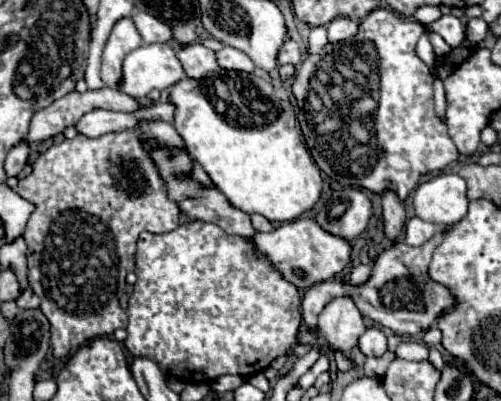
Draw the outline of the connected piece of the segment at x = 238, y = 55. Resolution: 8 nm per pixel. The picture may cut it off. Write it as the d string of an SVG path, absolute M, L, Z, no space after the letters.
M224 46L220 52L216 52L216 58L224 70L240 70L240 72L254 72L256 70L254 62L244 52L230 48L230 46Z

